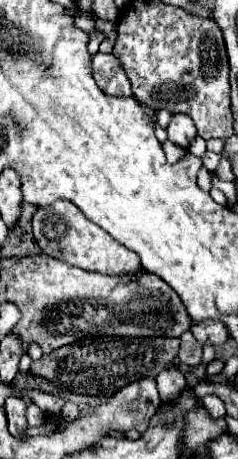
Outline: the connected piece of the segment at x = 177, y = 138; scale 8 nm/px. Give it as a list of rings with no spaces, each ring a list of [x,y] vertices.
[[[173,115],[167,127],[167,133],[169,133],[169,141],[183,147],[185,151],[189,149],[191,141],[197,137],[195,125],[191,123],[191,119],[187,119],[187,115]]]

